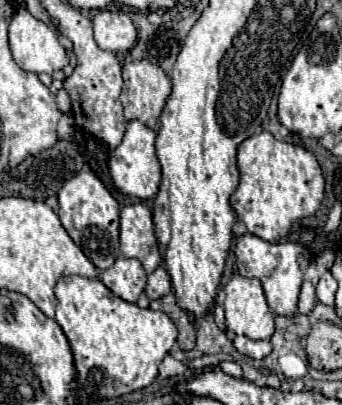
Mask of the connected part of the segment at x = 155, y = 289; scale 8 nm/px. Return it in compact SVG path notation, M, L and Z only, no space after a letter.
M160 265L160 267L156 267L154 273L148 275L146 295L148 295L150 299L160 299L162 295L168 295L170 291L172 291L172 287L170 287L170 277L168 277L164 265Z

